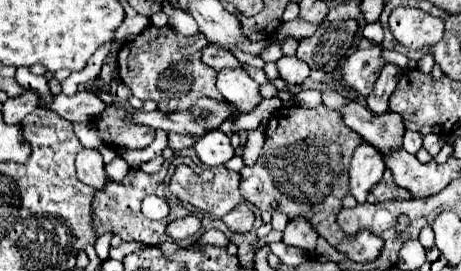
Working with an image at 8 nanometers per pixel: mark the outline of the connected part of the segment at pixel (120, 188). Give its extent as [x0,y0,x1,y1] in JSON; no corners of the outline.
[93,166,195,248]

